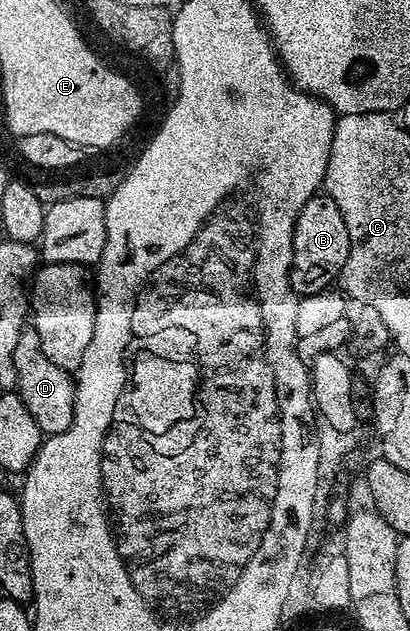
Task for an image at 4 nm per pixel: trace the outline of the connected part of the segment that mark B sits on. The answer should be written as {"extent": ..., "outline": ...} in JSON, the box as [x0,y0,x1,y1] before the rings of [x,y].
{"extent":[291,192,351,296],"outline":[[[324,192],[314,194],[311,200],[303,204],[299,216],[293,225],[293,268],[291,277],[293,279],[293,291],[298,296],[315,294],[326,291],[340,279],[343,268],[347,264],[347,256],[351,248],[351,240],[347,232],[347,224],[343,224],[343,216],[339,208],[335,208],[335,200]]]}

